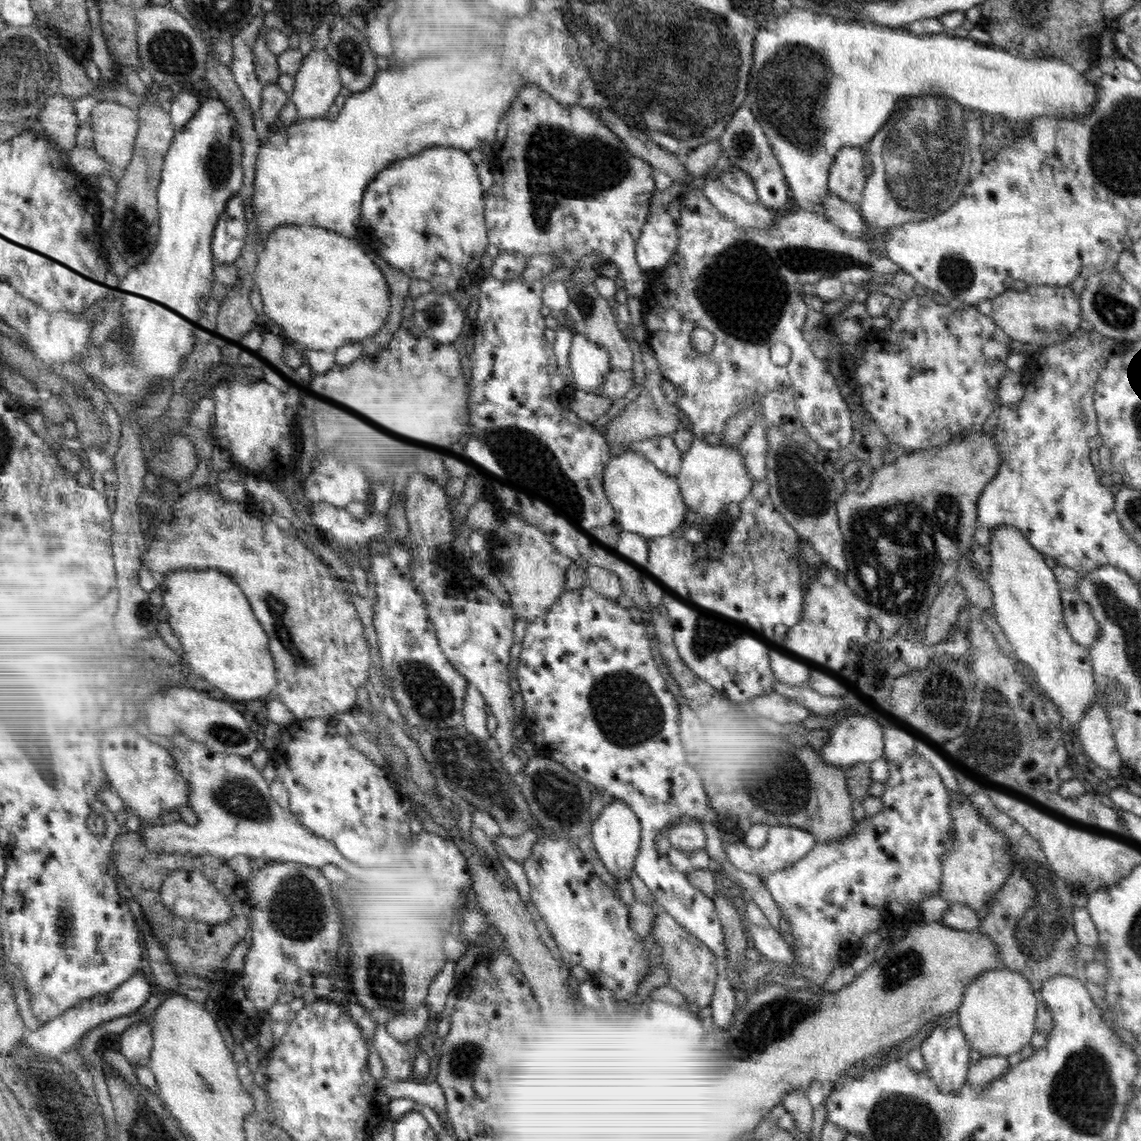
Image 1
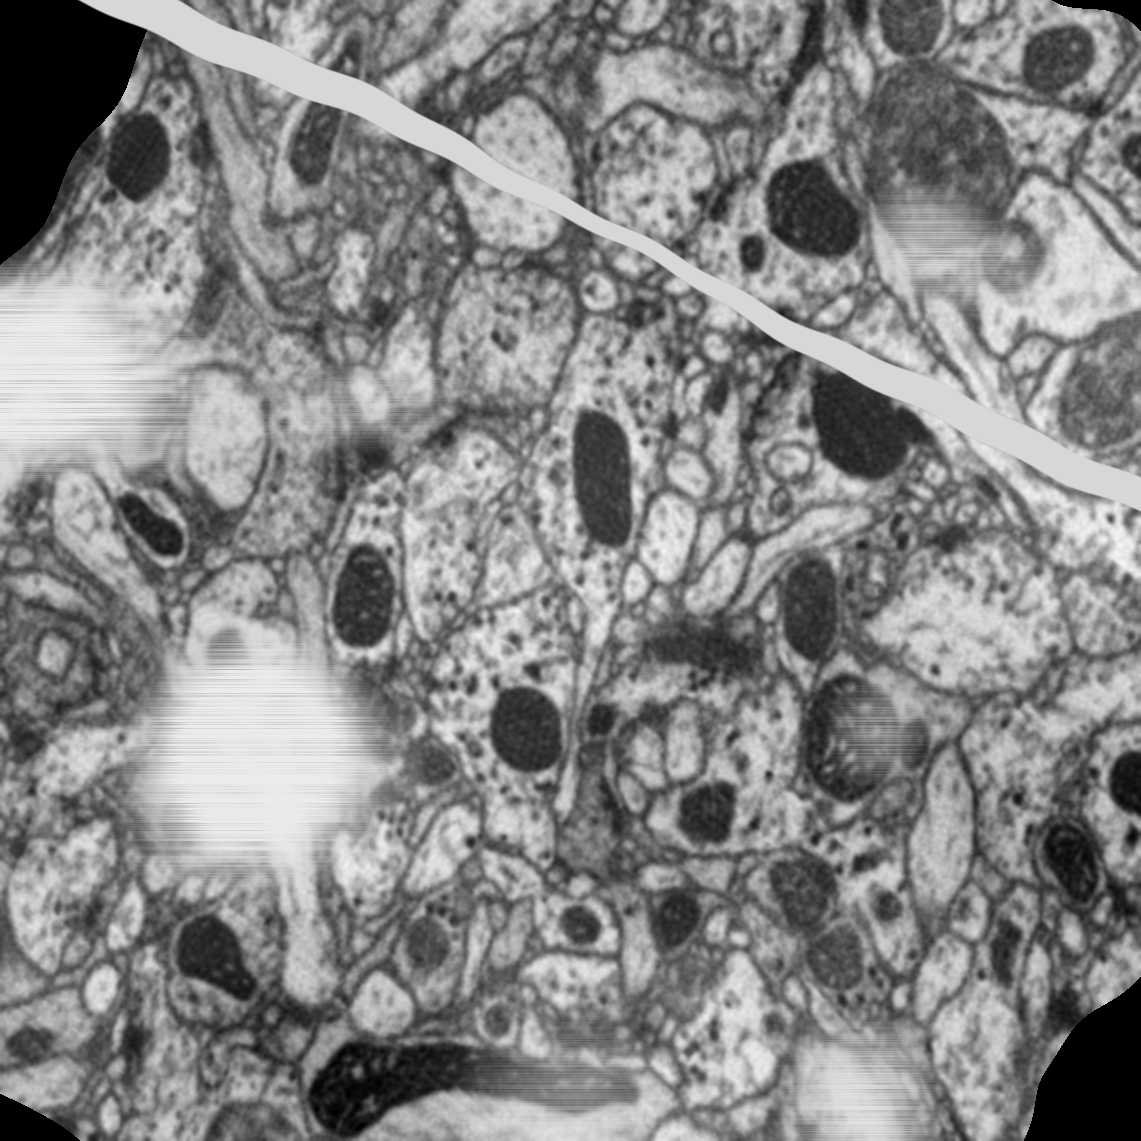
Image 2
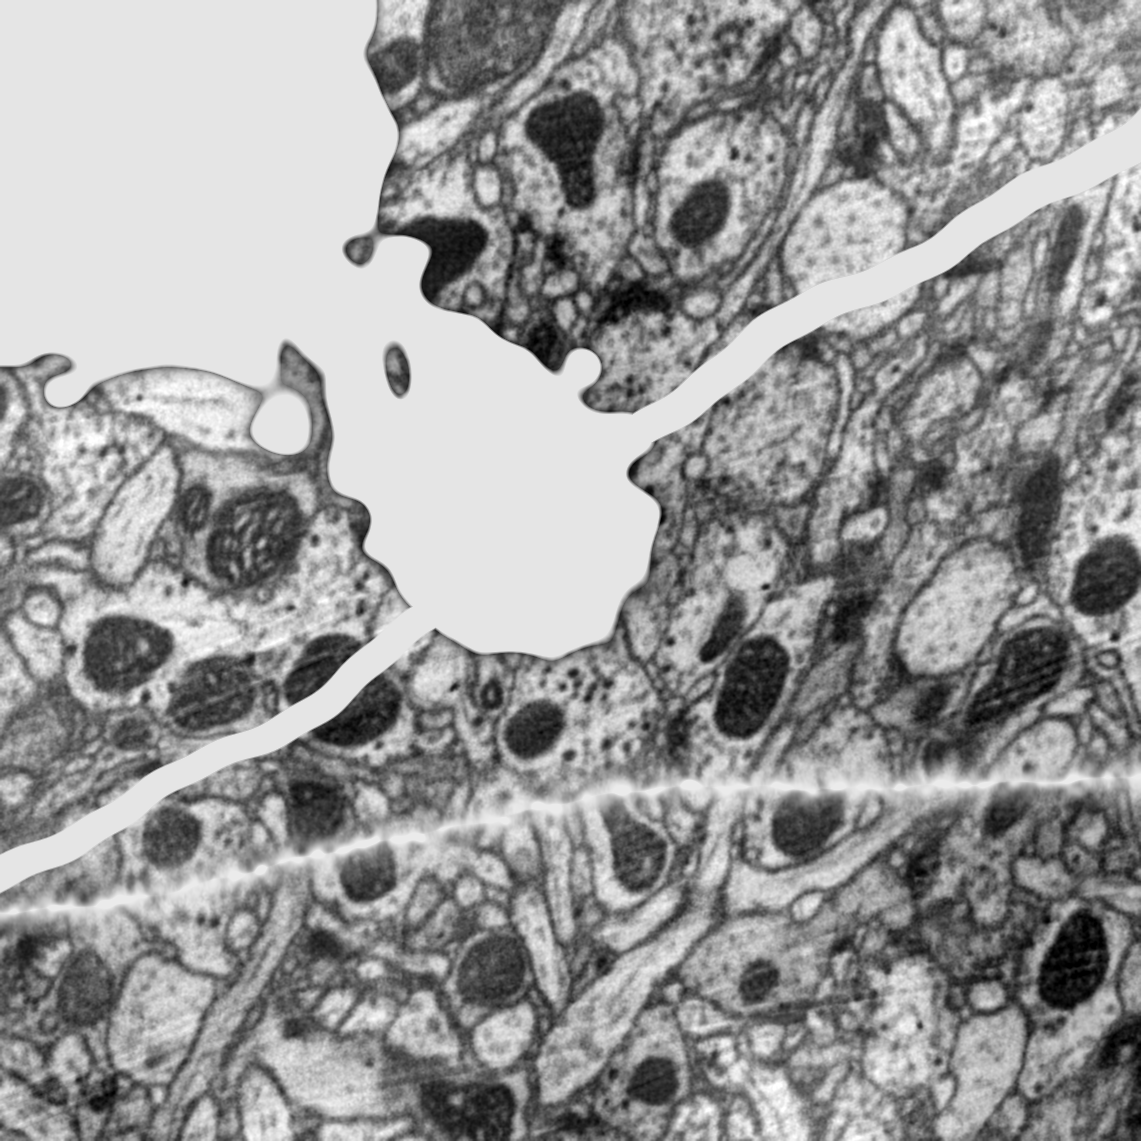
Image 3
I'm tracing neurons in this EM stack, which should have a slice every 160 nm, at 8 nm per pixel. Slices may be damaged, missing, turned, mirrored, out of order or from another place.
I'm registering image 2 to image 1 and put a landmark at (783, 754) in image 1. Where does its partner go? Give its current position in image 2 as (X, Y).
(633, 852)

